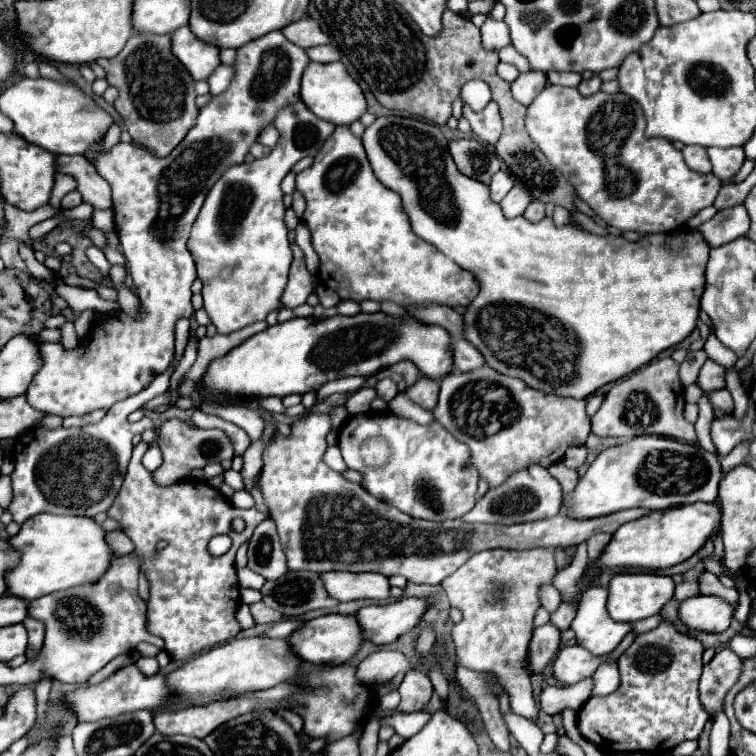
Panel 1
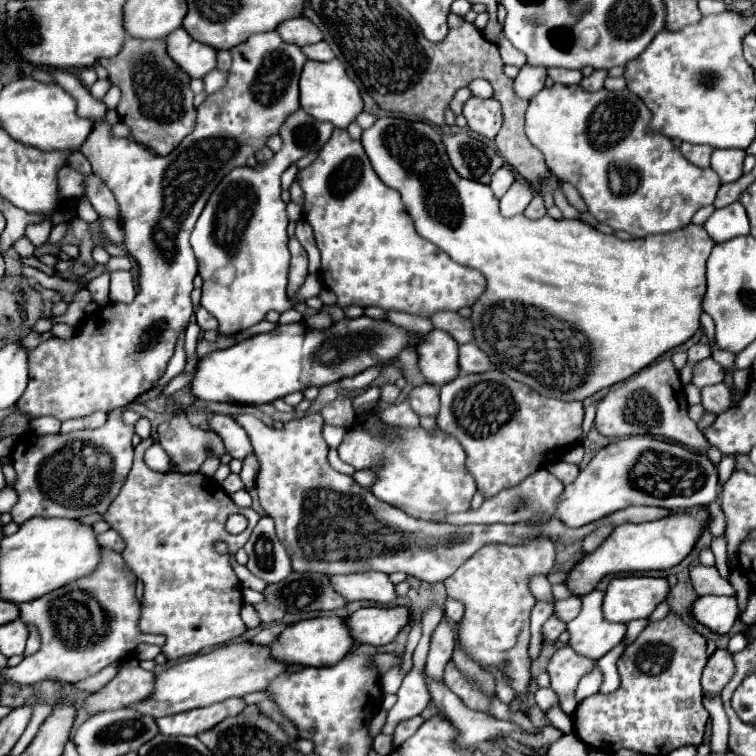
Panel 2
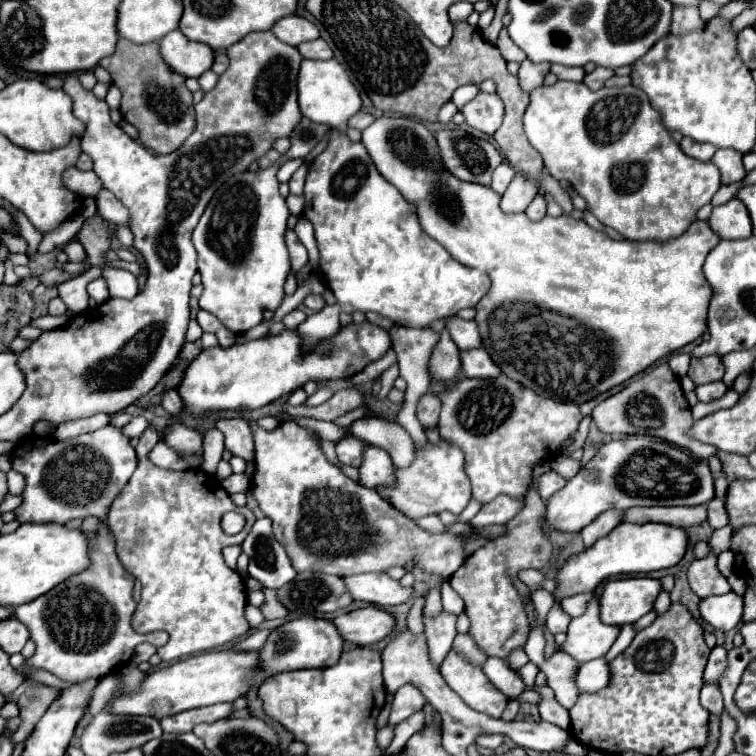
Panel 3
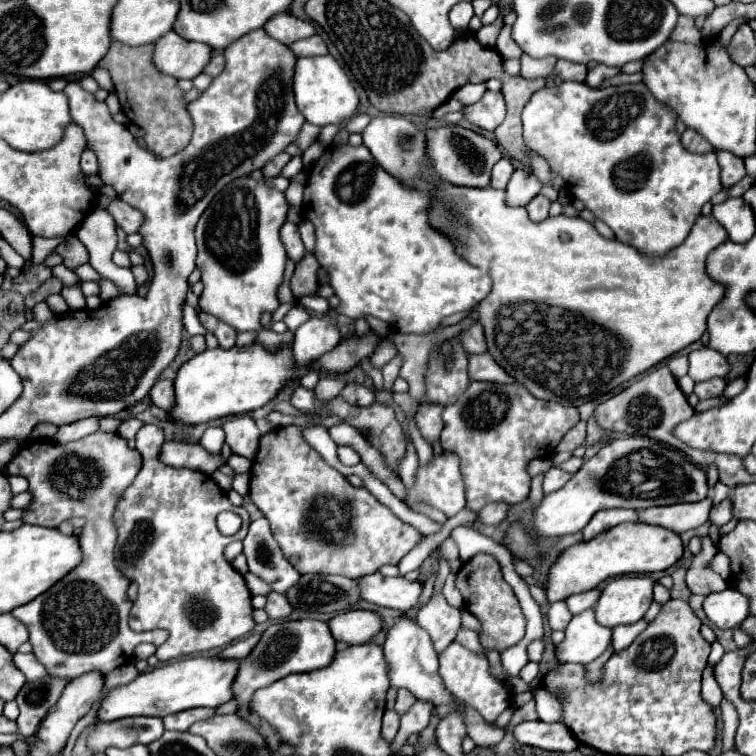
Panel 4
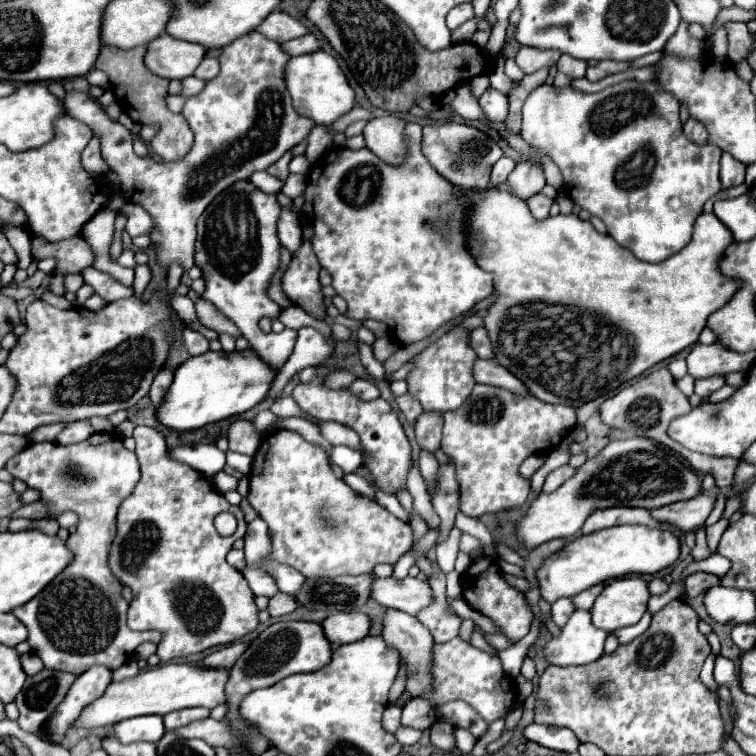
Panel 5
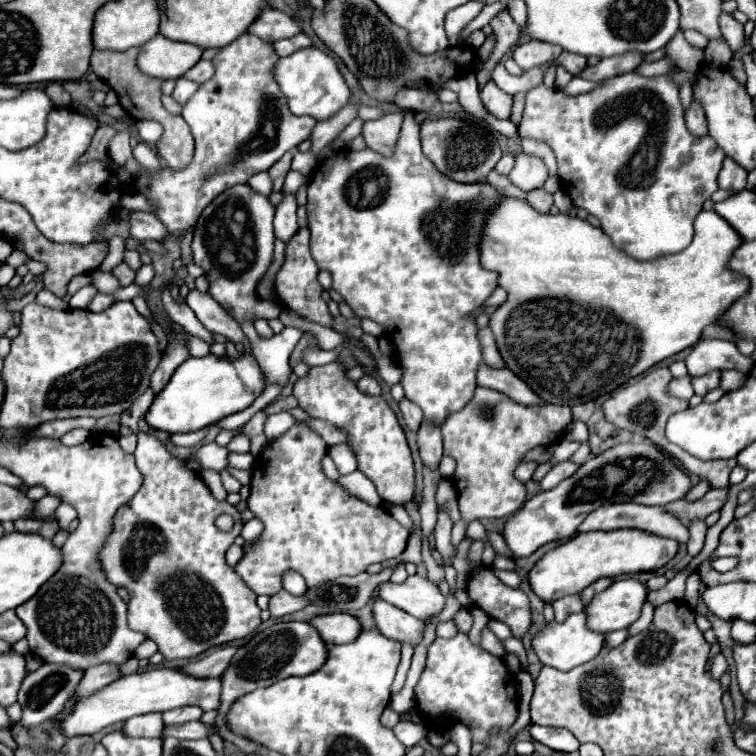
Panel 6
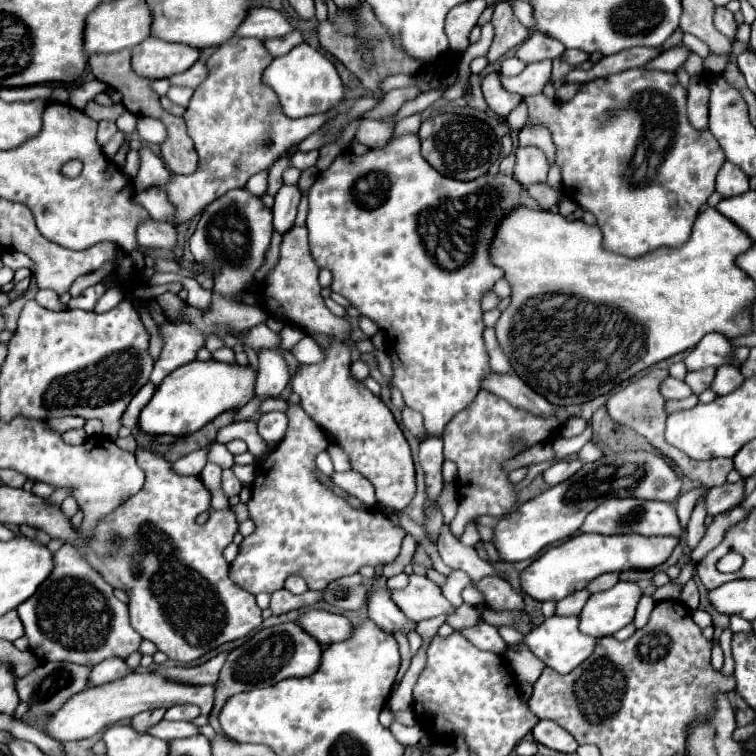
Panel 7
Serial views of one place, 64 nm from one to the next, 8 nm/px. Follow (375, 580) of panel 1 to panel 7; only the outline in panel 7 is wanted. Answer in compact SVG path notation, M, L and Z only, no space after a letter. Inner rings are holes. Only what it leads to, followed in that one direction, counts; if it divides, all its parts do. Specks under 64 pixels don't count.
M412 574L406 588L388 592L392 596L392 602L414 622L454 612L454 608L444 598L442 590L432 580L420 574Z

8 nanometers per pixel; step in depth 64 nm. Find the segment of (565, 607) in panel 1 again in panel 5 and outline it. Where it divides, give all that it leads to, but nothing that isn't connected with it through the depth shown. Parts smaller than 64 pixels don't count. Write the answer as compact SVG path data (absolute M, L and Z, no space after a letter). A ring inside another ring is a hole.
M596 584L594 588L588 588L588 590L584 590L584 592L576 594L576 596L572 596L574 608L576 608L576 610L590 610L592 604L594 604L594 600L596 600L598 594L602 592L602 588L604 588L604 584Z

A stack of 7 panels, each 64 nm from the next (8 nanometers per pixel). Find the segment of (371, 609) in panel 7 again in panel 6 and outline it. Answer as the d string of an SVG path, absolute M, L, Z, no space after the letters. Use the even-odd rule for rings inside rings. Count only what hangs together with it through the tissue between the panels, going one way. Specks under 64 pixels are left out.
M378 600L374 604L374 620L378 624L378 630L396 642L410 644L416 648L424 638L424 622L416 620L414 616L408 616L404 610L394 608L392 604Z

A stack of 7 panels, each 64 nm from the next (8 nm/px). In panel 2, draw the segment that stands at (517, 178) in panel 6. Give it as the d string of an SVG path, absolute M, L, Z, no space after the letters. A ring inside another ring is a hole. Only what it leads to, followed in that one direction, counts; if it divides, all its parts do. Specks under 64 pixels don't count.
M516 180L510 190L500 198L500 210L504 216L516 216L526 210L534 192L524 180Z

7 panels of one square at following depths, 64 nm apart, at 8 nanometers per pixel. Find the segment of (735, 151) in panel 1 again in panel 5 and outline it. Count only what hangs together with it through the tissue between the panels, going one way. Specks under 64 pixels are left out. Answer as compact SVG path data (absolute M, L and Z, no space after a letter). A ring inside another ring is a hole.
M728 152L722 154L722 160L720 160L720 182L724 188L730 188L730 186L738 186L744 182L744 170L746 166L740 164L740 160L736 160L734 156L728 156Z

